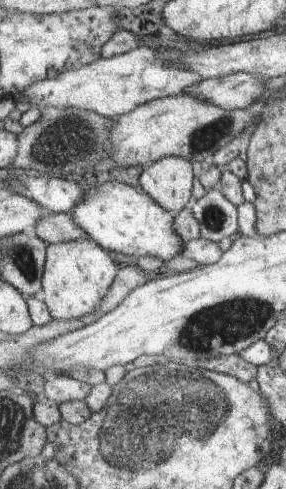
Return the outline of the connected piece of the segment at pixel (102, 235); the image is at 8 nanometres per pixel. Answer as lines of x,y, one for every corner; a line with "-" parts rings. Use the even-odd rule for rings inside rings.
105,176
103,182
85,192
72,211
74,222
102,248
134,257
150,256
161,261
182,255
185,242
176,230
176,214
160,206
147,192
135,190

